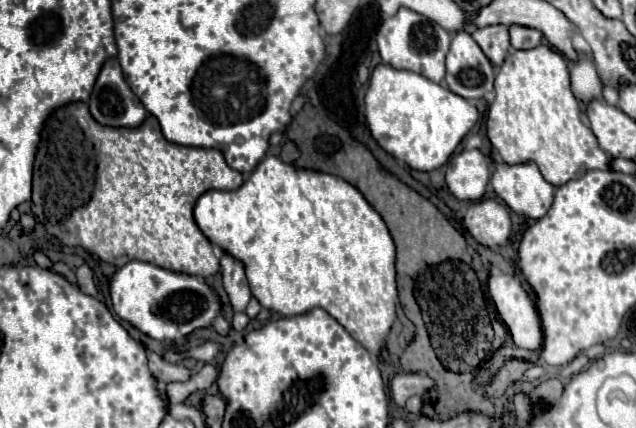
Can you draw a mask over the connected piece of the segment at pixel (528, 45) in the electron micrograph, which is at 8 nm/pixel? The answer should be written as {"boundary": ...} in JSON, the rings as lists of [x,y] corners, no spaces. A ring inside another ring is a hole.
{"boundary":[[[510,26],[510,42],[514,50],[532,50],[542,44],[542,34],[524,26]]]}

